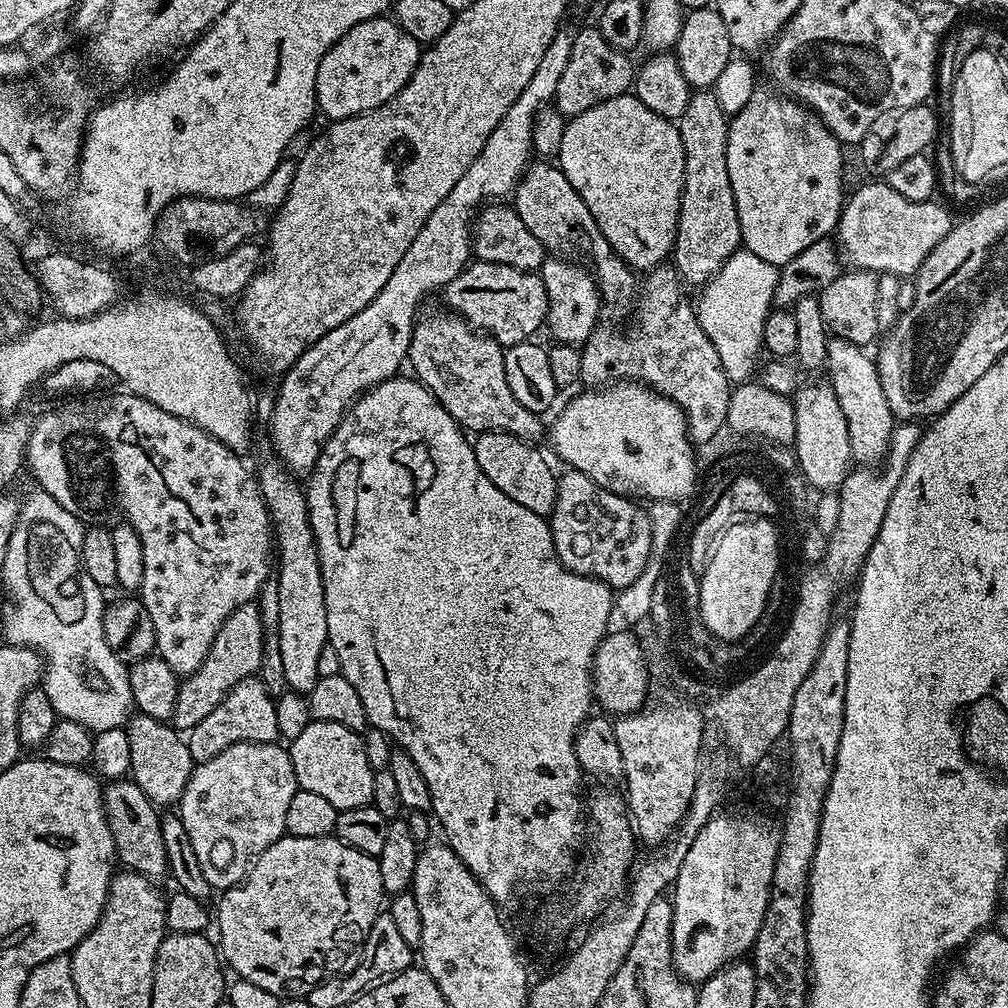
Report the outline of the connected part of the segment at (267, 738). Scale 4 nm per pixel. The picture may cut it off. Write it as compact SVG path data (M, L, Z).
M248 676L235 684L193 728L187 729L186 739L193 761L201 762L214 758L227 747L235 743L272 743L280 740L278 717L275 716L275 699L266 690L266 686L256 676Z

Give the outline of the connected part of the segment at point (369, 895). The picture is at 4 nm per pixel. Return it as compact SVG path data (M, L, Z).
M287 834L280 840L273 842L265 852L256 857L250 864L247 875L232 888L223 890L220 905L214 910L214 928L220 931L218 951L223 963L236 971L235 975L241 980L252 982L262 990L270 990L270 994L281 998L304 998L315 984L321 984L329 976L344 974L360 960L360 951L364 947L364 939L370 934L370 926L374 926L377 916L381 915L382 905L386 900L386 893L382 886L382 874L378 870L376 857L362 854L362 850L354 850L354 846L346 846L335 835L319 836L318 838L298 838Z

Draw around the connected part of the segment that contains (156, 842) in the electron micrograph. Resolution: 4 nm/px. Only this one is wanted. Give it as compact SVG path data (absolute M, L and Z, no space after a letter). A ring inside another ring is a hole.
M130 778L111 781L103 789L104 813L110 826L110 834L114 838L116 859L125 869L141 872L153 882L169 875L166 846L163 845L161 813L157 805L152 804L146 794Z

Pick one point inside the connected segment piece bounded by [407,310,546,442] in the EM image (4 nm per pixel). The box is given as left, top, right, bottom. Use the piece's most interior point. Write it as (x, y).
(464, 368)

